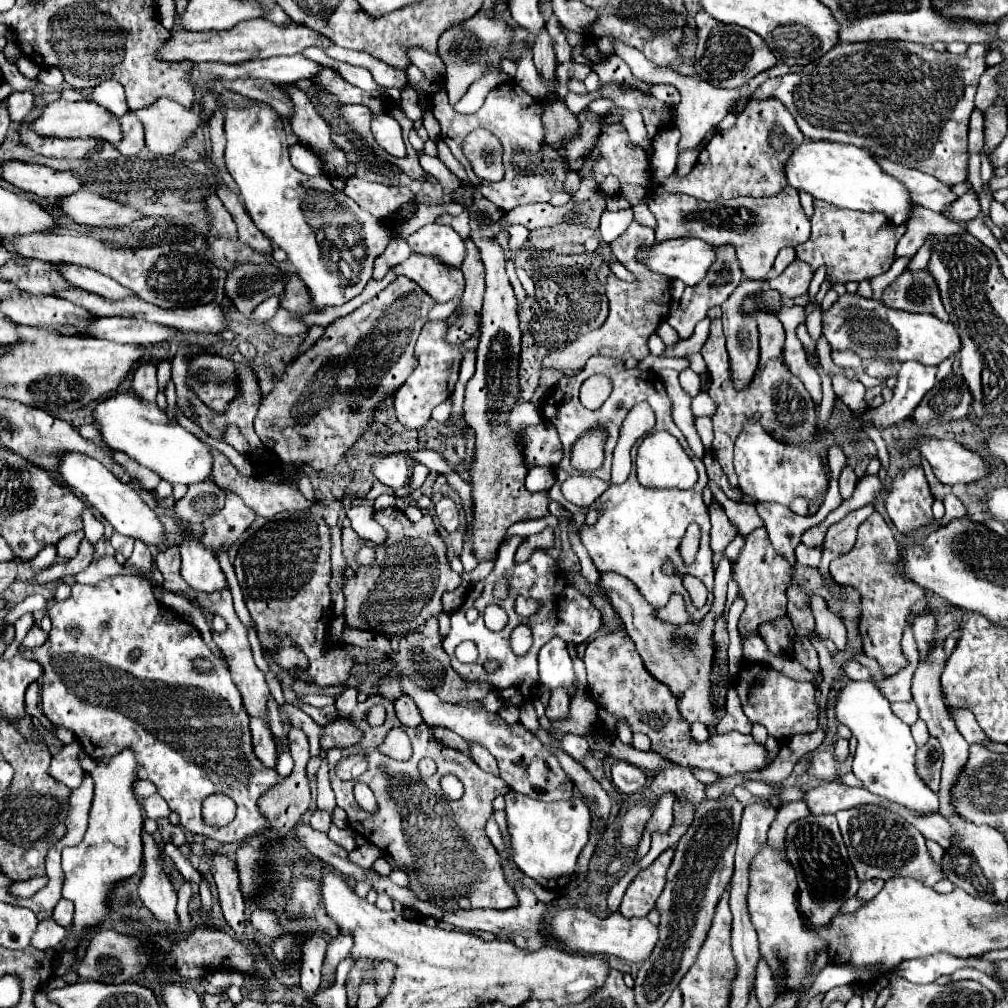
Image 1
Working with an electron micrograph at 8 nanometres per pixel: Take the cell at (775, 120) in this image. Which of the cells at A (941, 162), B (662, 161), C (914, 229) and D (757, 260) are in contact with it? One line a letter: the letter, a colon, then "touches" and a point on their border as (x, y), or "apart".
A: touches (787, 110)
B: touches (665, 179)
C: apart
D: touches (718, 199)

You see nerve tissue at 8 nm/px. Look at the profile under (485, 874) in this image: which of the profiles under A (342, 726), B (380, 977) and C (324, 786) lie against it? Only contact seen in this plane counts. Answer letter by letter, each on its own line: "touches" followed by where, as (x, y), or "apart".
A: touches (356, 728)
B: apart
C: touches (330, 780)

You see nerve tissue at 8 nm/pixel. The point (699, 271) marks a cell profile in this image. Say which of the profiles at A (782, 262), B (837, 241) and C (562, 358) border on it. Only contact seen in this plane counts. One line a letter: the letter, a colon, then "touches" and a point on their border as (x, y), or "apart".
A: apart
B: apart
C: touches (646, 264)

